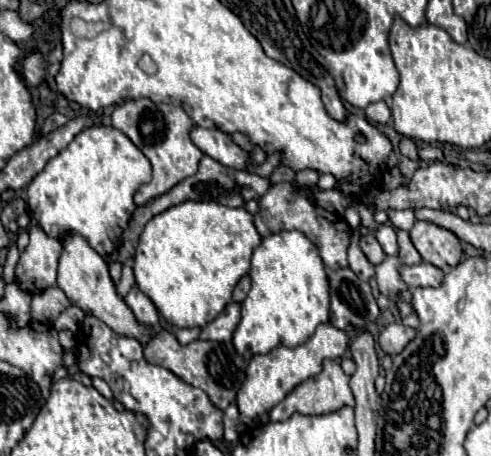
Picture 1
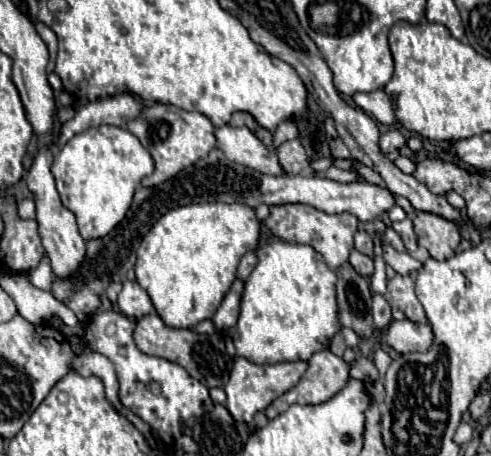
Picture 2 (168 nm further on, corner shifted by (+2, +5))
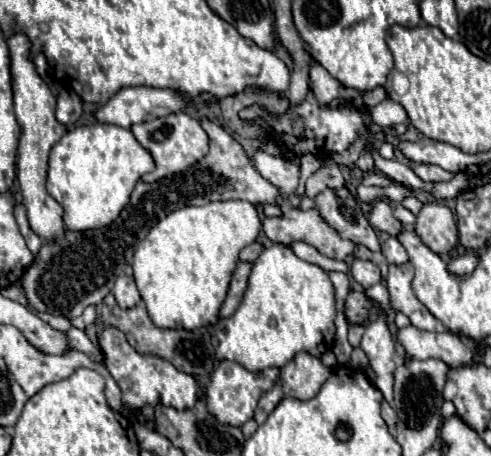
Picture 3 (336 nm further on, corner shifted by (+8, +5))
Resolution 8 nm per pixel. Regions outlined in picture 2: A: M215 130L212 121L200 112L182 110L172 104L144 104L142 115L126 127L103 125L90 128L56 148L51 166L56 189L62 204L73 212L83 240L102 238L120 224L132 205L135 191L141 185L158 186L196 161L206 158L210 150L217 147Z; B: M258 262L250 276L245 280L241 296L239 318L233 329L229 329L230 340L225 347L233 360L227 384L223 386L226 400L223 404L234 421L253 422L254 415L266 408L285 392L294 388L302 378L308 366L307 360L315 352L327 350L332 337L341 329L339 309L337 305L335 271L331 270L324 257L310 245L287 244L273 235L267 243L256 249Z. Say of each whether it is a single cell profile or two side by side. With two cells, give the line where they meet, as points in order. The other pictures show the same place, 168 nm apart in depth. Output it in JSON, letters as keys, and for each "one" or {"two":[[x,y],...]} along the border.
{"A":{"two":[[125,128],[139,141],[153,160],[153,170],[140,182],[141,184]]},"B":{"two":[[234,361],[240,356],[258,364],[275,363],[278,361],[306,361]]}}

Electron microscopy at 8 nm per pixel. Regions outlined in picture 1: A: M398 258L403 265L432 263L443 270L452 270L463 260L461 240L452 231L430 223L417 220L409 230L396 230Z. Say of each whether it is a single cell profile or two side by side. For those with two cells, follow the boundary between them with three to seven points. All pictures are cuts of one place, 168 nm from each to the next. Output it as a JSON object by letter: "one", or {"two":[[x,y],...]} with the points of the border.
{"A":{"two":[[409,230],[409,239],[423,261]]}}

